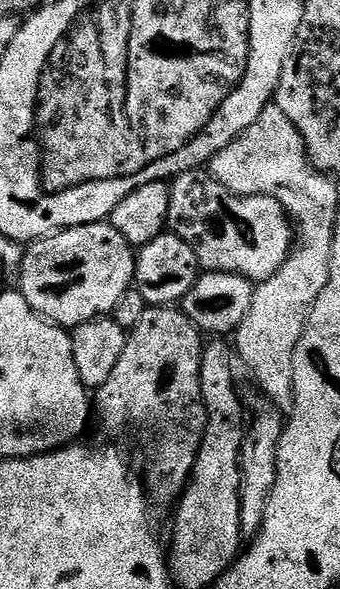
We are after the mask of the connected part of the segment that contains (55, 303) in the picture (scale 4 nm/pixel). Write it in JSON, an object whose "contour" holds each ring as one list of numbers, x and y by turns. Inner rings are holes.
{"contour":[[109,221,93,222,87,226,74,226,70,230,59,230,37,242,25,247,22,256,22,272,20,275,20,293,28,300,28,304,43,318,55,326,73,328,93,318,113,315,116,304,120,304,120,296,131,289,134,281,135,247,130,245]]}

